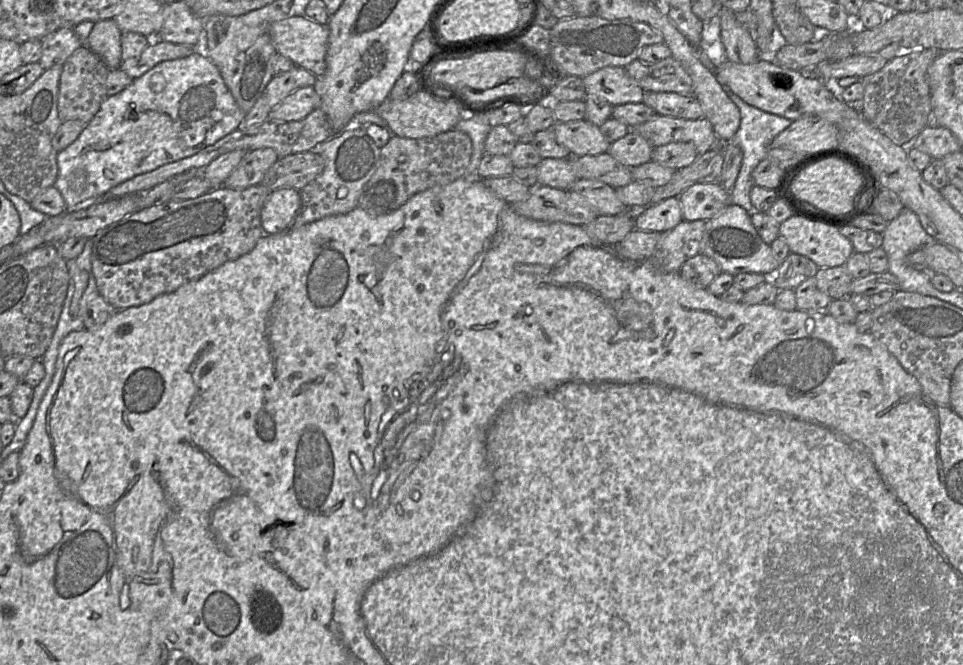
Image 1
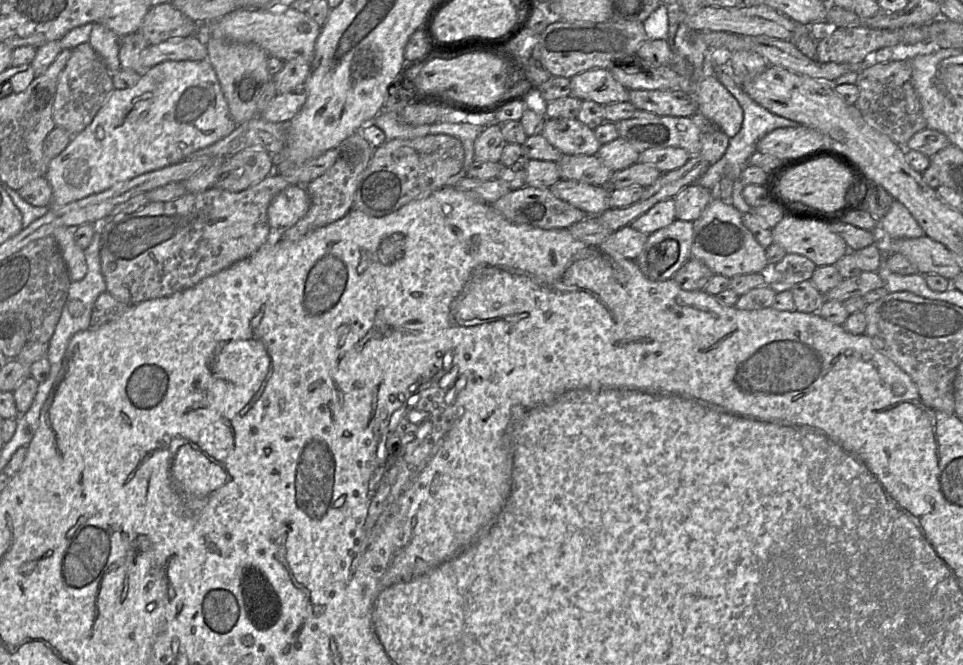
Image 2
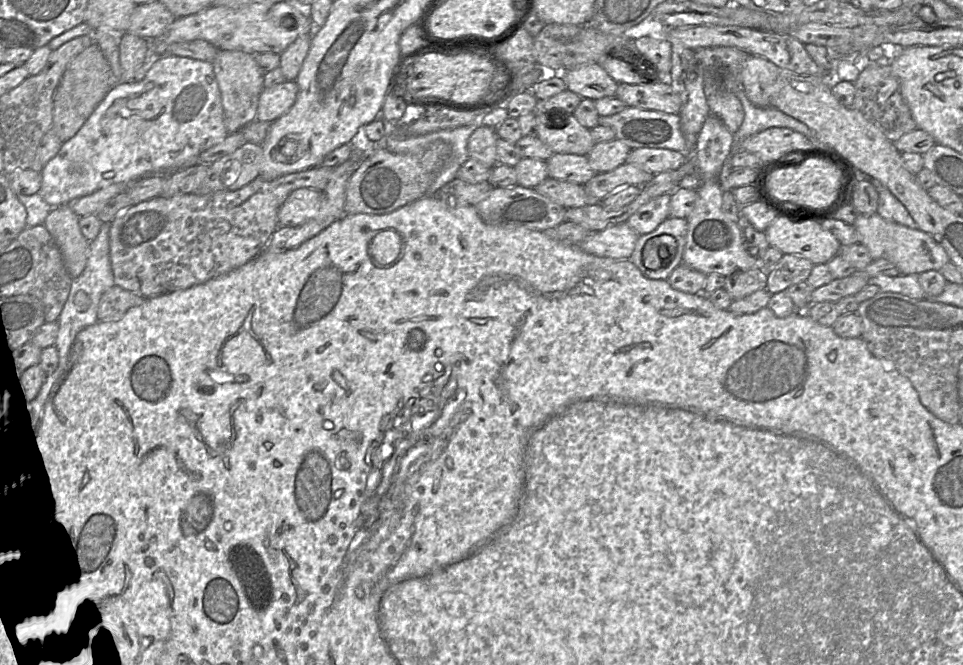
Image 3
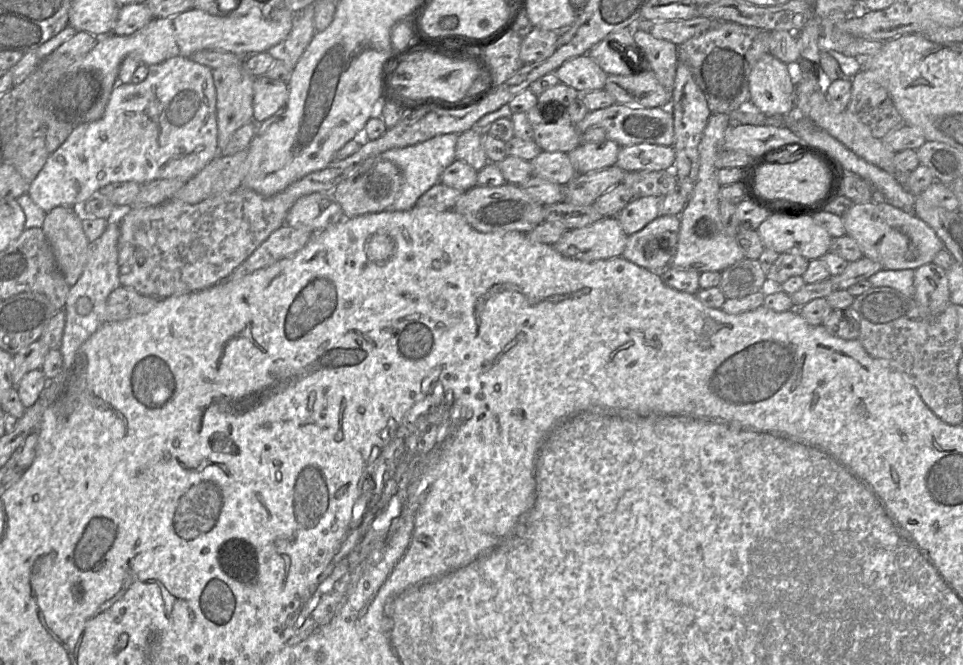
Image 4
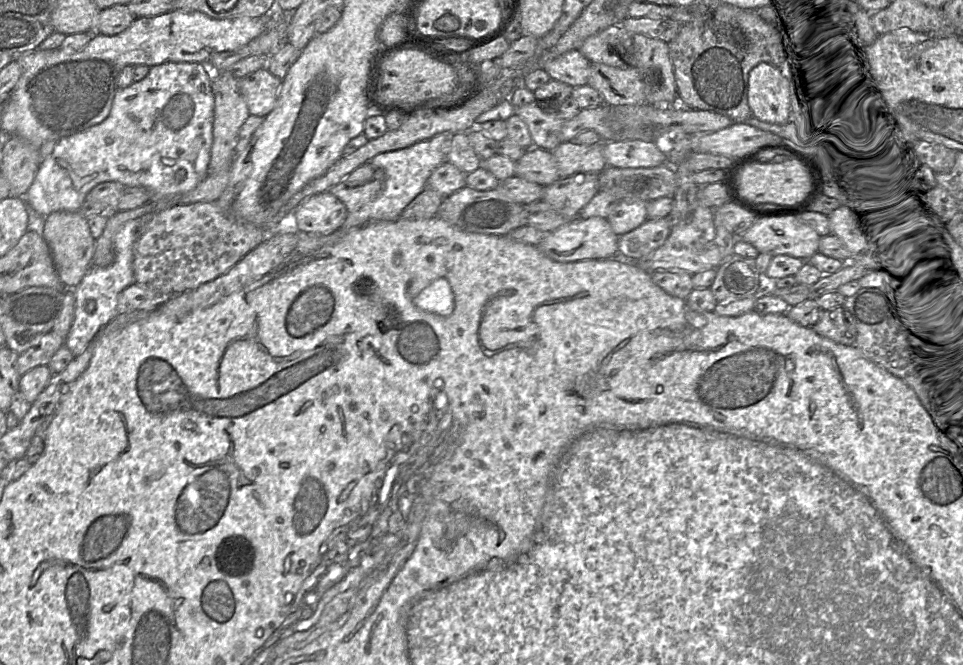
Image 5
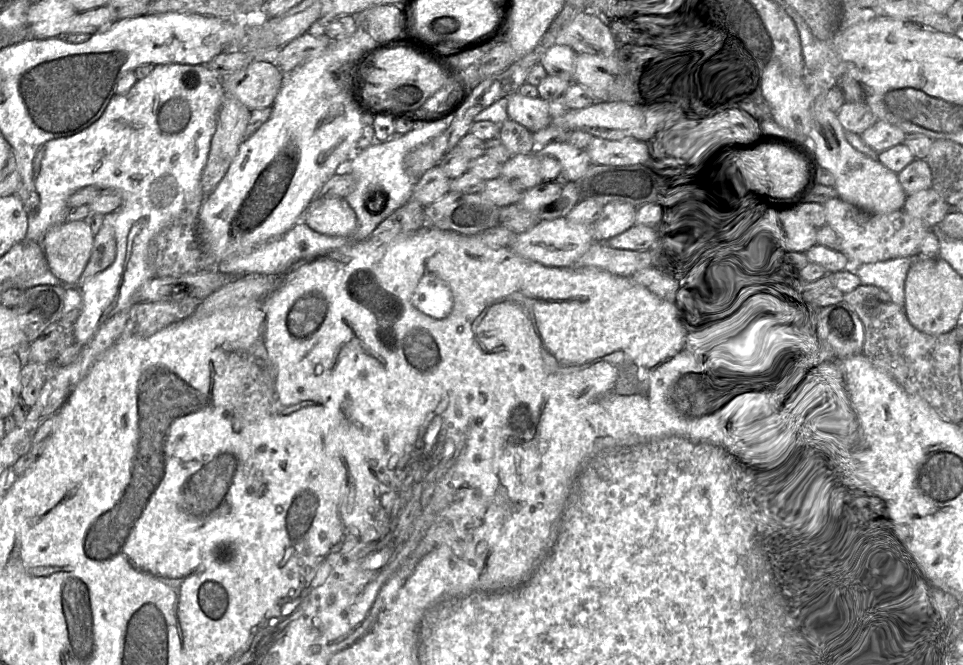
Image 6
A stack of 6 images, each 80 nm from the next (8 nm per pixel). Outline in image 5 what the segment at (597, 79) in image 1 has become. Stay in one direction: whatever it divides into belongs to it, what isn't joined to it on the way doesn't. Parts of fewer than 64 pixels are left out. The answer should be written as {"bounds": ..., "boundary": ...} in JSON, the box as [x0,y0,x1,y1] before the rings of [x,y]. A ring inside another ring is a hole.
{"bounds":[544,50,592,87],"boundary":[[[570,50],[544,65],[544,70],[551,77],[579,87],[587,85],[592,63],[579,50]]]}

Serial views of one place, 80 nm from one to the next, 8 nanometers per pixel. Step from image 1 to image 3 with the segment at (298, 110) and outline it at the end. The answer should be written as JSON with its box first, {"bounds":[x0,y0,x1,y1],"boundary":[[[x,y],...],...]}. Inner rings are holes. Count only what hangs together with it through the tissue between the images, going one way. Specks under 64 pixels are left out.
{"bounds":[256,81,298,122],"boundary":[[[285,81],[263,88],[258,101],[256,120],[273,122],[284,115],[295,103],[298,94],[296,81]]]}

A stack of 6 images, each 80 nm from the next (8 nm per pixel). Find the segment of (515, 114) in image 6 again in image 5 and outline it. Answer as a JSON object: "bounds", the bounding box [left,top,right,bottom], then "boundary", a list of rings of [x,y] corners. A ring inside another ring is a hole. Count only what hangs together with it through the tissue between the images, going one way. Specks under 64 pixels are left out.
{"bounds":[514,101,565,150],"boundary":[[[535,101],[515,108],[514,113],[527,125],[534,147],[553,150],[560,144],[559,132],[565,120],[551,112],[550,107],[543,109]]]}

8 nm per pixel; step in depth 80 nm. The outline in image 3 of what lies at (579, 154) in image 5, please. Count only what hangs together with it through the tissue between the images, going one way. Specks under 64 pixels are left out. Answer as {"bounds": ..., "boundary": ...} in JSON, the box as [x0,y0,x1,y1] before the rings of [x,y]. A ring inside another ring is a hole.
{"bounds":[587,138,631,173],"boundary":[[[615,138],[608,142],[595,143],[587,154],[589,164],[596,173],[609,172],[626,162],[631,148]]]}

